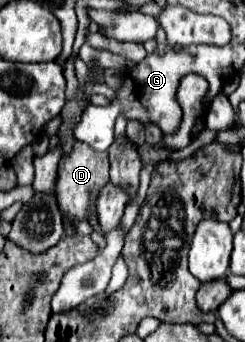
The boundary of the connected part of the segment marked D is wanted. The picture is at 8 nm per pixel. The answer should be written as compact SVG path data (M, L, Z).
M75 142L71 154L59 162L57 200L67 218L87 218L89 210L95 210L95 196L109 182L109 158L107 152L97 152L83 142Z

